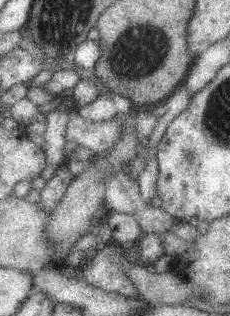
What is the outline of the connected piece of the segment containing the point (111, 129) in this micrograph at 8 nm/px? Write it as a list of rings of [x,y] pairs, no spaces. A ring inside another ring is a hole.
[[[75,111],[66,130],[68,140],[76,142],[83,151],[106,153],[122,136],[122,124],[115,118],[110,121],[92,121]]]

